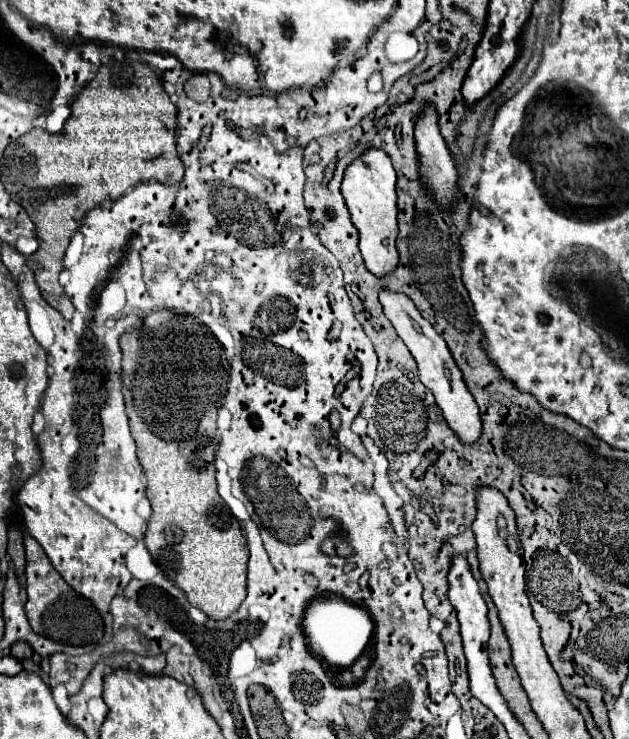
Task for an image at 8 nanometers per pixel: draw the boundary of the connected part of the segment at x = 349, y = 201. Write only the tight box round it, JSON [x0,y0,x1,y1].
[342,148,398,276]

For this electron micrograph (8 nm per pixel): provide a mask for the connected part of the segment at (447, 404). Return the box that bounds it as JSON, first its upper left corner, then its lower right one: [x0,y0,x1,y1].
[380,288,482,442]

